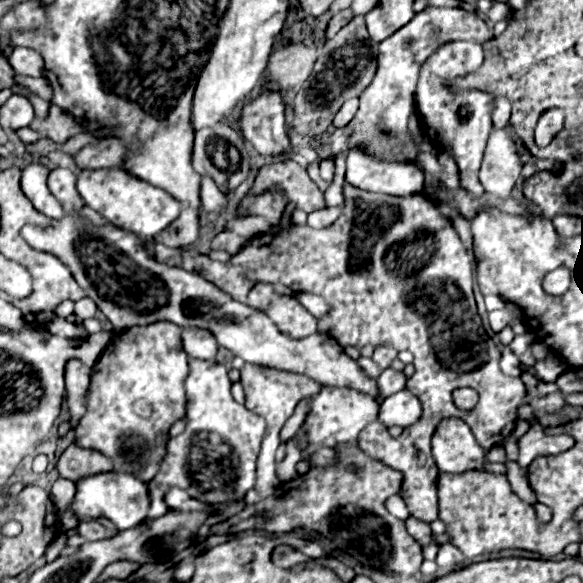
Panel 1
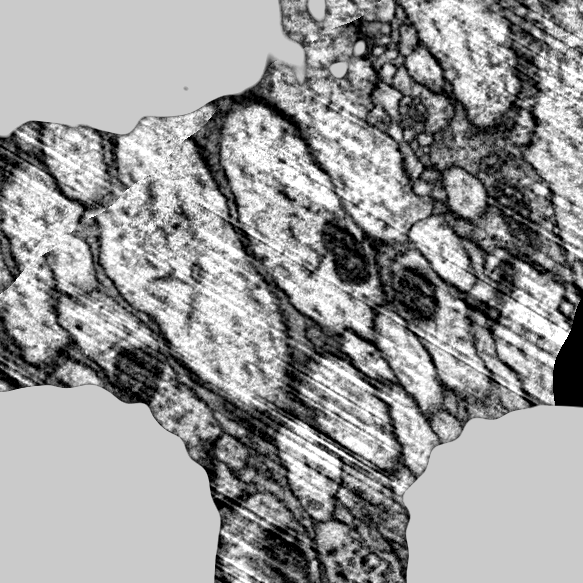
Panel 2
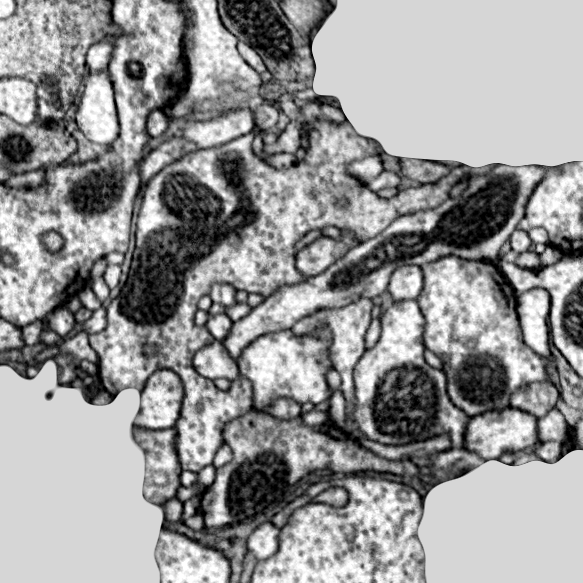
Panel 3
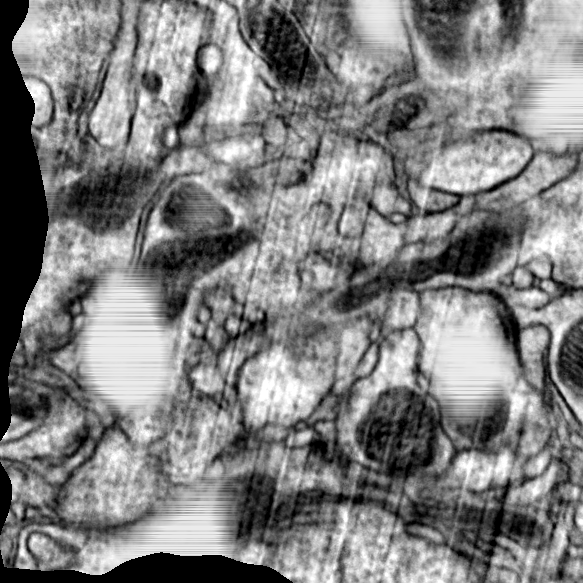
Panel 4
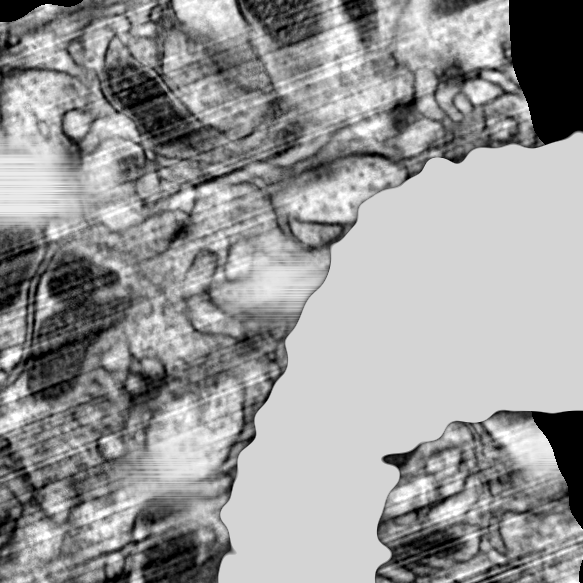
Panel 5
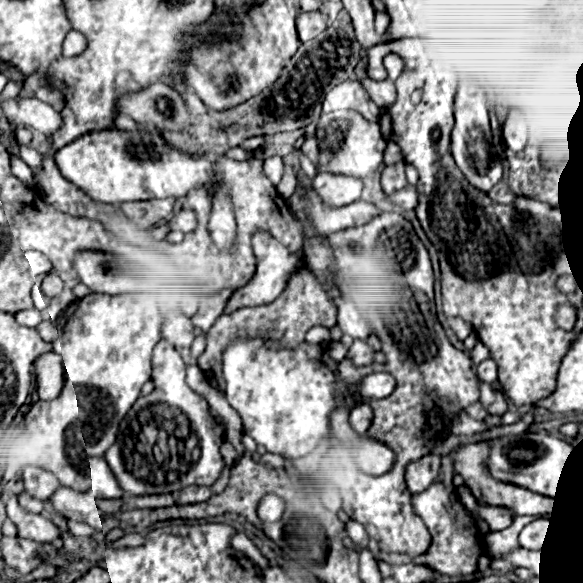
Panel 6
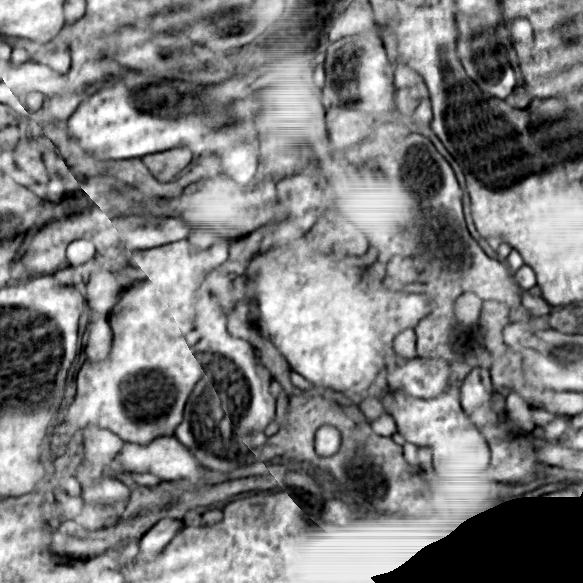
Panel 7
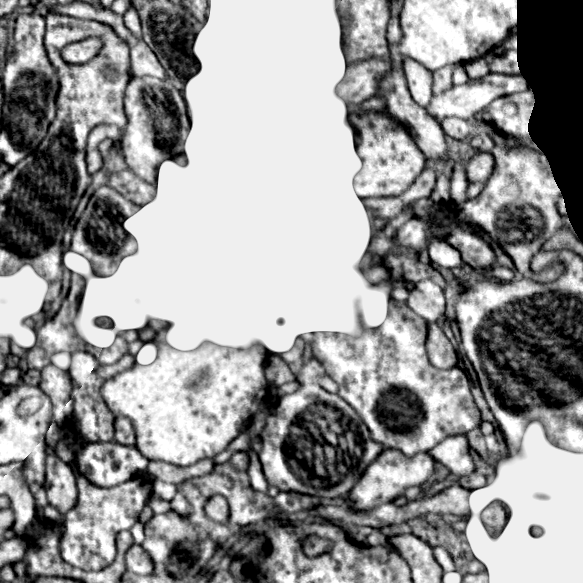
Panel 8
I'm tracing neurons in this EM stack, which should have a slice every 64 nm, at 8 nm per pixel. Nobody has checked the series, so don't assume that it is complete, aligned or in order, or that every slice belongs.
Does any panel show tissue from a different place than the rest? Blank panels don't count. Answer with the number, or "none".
2

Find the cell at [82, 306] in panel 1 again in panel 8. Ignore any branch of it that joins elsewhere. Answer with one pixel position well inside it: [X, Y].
[425, 299]

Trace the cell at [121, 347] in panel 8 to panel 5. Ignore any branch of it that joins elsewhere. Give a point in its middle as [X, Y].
[110, 389]

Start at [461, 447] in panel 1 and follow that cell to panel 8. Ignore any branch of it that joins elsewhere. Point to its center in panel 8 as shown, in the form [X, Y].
[60, 480]

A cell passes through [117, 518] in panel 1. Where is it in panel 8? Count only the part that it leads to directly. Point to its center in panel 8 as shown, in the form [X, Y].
[389, 477]

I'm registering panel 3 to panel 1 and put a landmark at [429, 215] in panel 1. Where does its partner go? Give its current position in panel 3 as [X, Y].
[174, 165]

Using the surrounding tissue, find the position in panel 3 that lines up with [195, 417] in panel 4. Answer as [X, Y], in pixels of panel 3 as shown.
[201, 404]

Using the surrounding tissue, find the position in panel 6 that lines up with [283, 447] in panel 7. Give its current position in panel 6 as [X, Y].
[226, 508]

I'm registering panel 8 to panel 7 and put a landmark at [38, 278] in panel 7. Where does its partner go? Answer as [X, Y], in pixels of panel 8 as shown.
[490, 276]

